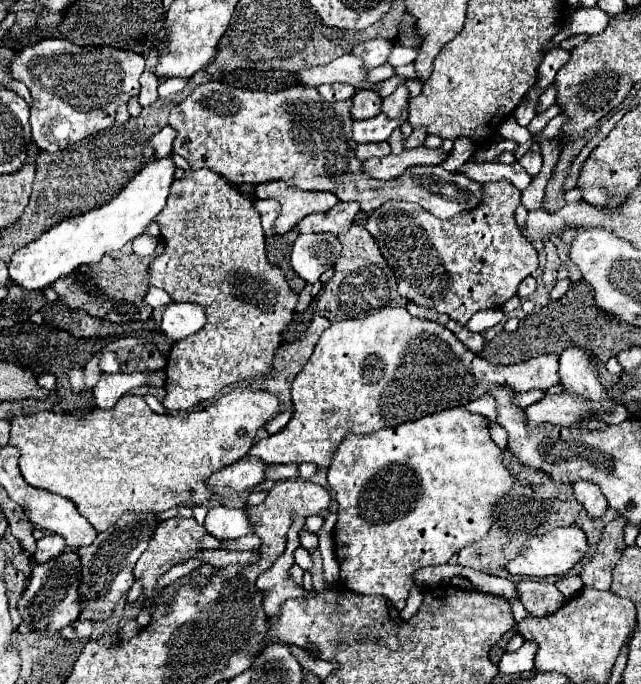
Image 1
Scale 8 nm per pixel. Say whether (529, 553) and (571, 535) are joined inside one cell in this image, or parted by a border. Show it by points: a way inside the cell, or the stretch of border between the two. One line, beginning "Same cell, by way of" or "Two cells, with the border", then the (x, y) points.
Same cell, by way of (555, 556)

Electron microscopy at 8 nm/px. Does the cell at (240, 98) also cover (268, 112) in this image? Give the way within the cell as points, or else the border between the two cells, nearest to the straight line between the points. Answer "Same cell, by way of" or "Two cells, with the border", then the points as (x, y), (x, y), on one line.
Same cell, by way of (255, 105)

